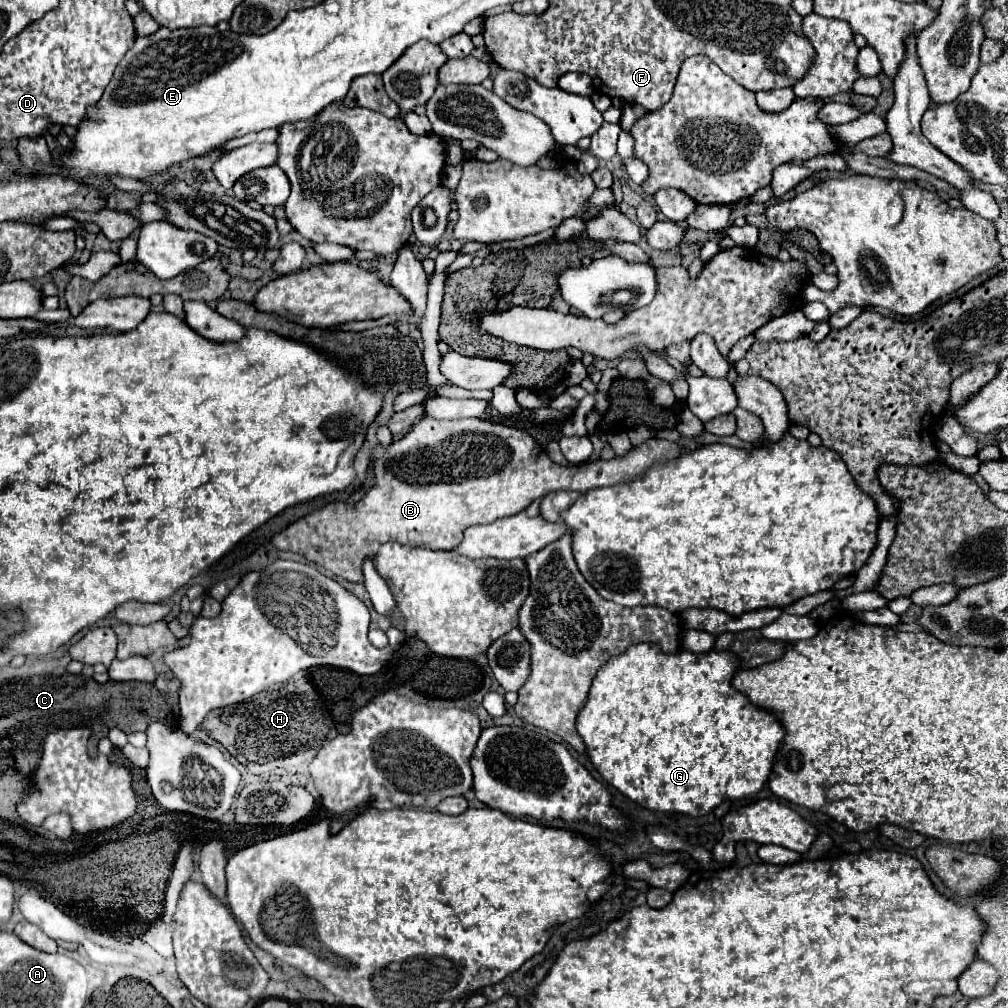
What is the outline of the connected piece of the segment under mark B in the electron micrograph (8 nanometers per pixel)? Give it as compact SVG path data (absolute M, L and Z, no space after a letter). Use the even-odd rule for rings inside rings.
M423 419L419 421L403 439L393 441L391 445L377 445L373 449L373 487L359 499L355 505L329 503L319 511L313 511L299 521L291 523L281 533L273 535L273 545L283 551L293 551L307 557L311 563L317 563L339 577L349 581L363 581L361 563L365 557L373 557L375 551L387 543L397 541L411 547L447 547L453 549L461 541L463 529L471 525L483 525L497 521L501 517L515 515L523 511L533 499L543 497L551 491L571 489L571 491L589 491L603 485L615 485L619 481L635 479L655 461L669 461L681 455L677 443L649 439L645 445L635 447L623 457L611 461L593 461L581 467L561 467L553 463L547 453L537 445L537 441L521 429L489 421L489 419L455 419L455 421L437 421Z

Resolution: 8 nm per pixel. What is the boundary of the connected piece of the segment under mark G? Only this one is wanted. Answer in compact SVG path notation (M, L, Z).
M633 645L629 647L623 655L613 657L611 661L607 661L607 665L603 665L599 669L599 673L595 675L591 689L589 689L589 697L583 703L583 709L579 709L579 715L575 719L575 729L581 735L585 749L587 749L587 757L591 759L591 763L595 765L595 769L601 773L601 777L613 785L617 791L621 791L623 795L627 795L631 801L639 803L641 807L647 807L651 811L663 811L663 813L681 813L681 815L691 815L691 817L703 817L707 813L711 813L717 805L721 805L723 801L735 801L735 799L745 799L749 795L755 795L765 781L769 779L771 767L773 767L773 759L777 753L779 743L785 737L785 731L781 727L781 723L775 719L775 715L771 715L765 709L757 709L755 705L751 705L751 701L737 693L731 687L731 675L735 675L735 671L739 669L737 659L727 653L727 651L709 651L709 653L691 653L687 649L679 649L677 653L661 653L657 645Z

